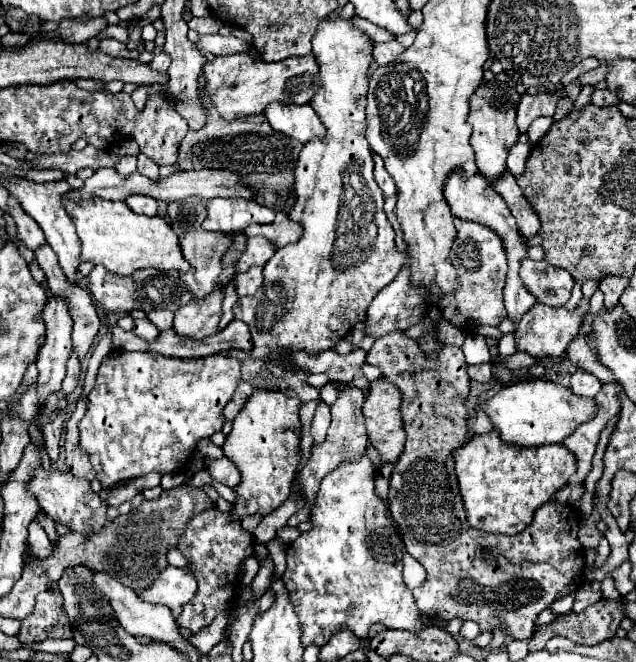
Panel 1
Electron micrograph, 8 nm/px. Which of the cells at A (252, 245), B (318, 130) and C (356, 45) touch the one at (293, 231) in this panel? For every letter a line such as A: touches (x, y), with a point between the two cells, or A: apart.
A: touches (264, 237)
B: apart
C: touches (300, 234)

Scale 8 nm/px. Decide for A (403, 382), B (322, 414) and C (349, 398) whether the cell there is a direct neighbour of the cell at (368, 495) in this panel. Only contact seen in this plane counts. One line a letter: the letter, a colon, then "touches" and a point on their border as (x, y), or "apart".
A: touches (415, 602)
B: apart
C: touches (328, 474)

